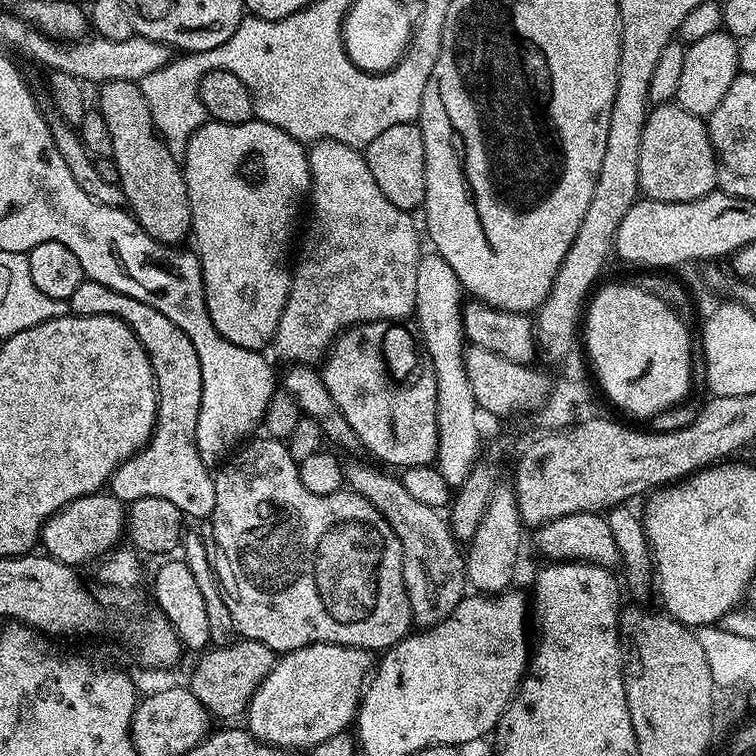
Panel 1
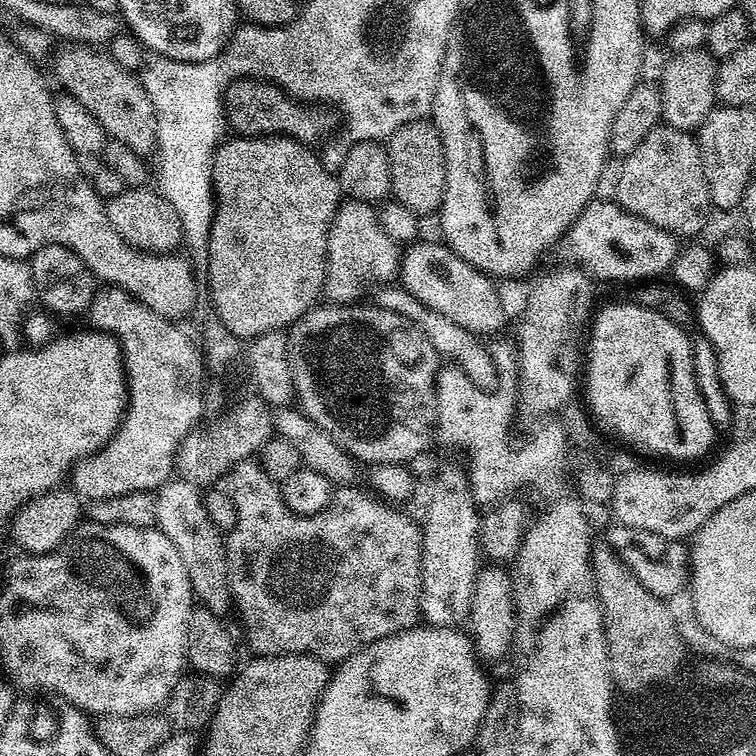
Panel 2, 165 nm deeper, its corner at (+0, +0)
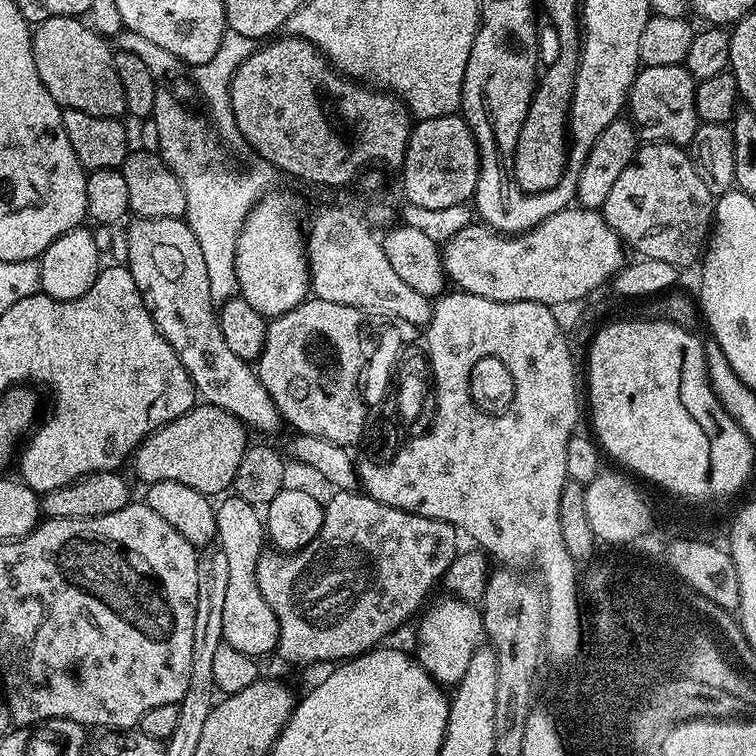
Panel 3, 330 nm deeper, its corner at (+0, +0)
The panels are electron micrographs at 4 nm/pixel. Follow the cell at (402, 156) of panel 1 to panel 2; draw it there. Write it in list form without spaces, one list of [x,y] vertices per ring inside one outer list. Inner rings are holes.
[[[431,119],[406,122],[386,141],[390,158],[391,199],[418,217],[439,213],[442,194],[446,190],[446,162],[442,138]]]

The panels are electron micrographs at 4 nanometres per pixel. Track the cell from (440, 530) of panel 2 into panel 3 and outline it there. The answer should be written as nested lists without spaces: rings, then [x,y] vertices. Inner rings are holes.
[[[447,599],[440,600],[437,604],[429,603],[426,611],[419,617],[420,629],[416,632],[414,655],[416,661],[430,673],[437,684],[455,686],[462,674],[466,674],[466,666],[470,658],[474,658],[474,650],[481,648],[485,639],[484,614],[475,603]]]

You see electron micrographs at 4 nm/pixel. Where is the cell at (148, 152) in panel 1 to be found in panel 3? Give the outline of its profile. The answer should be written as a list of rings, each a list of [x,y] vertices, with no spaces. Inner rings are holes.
[[[55,16],[35,25],[30,36],[34,66],[38,66],[42,86],[50,90],[50,98],[61,109],[73,108],[102,118],[120,118],[127,113],[126,94],[122,94],[122,82],[118,82],[118,70],[112,61],[114,52],[108,44],[78,16]]]

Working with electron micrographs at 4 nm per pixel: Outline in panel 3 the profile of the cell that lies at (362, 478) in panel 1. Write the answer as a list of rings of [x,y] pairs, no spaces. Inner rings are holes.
[[[135,217],[131,220],[133,221],[126,232],[126,266],[131,271],[135,285],[142,294],[144,305],[147,306],[148,312],[152,313],[162,338],[170,342],[174,354],[178,354],[178,362],[186,366],[186,374],[190,374],[197,397],[205,404],[213,404],[234,414],[254,432],[278,431],[280,424],[282,425],[282,417],[274,398],[270,398],[266,386],[262,386],[255,367],[231,352],[226,338],[222,338],[218,308],[210,298],[210,278],[207,277],[206,262],[203,261],[198,238],[190,230],[187,221],[181,217]]]

